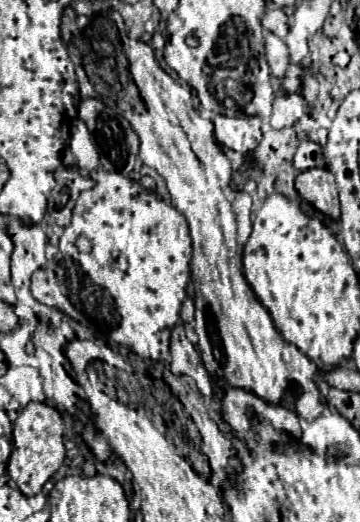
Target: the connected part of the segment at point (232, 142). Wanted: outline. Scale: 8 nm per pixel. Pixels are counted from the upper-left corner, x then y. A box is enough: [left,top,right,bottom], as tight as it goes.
[214,114,262,154]

